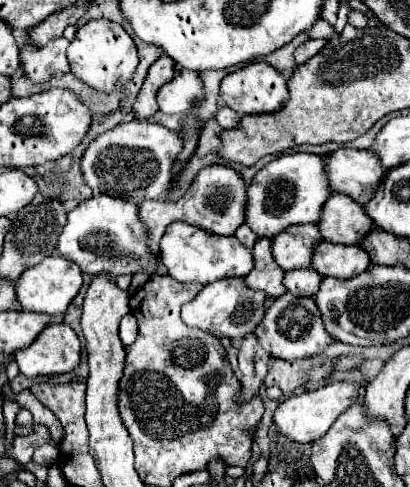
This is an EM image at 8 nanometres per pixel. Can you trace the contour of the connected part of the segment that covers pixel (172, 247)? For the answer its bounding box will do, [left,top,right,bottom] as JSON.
[161,221,253,285]

